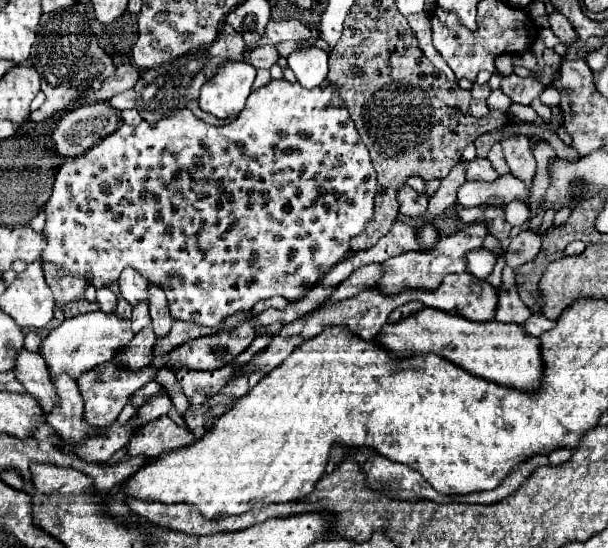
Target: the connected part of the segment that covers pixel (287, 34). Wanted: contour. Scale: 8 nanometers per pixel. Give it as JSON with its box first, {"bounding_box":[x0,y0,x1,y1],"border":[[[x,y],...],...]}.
{"bounding_box":[259,20,303,44],"border":[[[283,20],[283,22],[269,22],[265,36],[259,40],[261,44],[279,44],[285,40],[303,40],[303,22],[299,20]]]}

